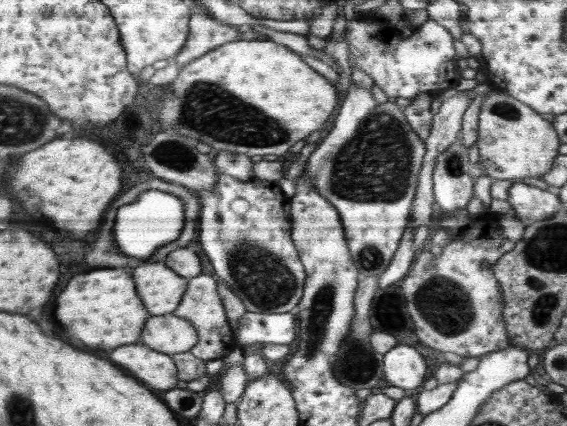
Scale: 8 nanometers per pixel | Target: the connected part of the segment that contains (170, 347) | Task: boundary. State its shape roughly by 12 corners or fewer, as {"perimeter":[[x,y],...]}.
{"perimeter":[[151,316],[140,344],[174,356],[199,342],[190,321]]}

